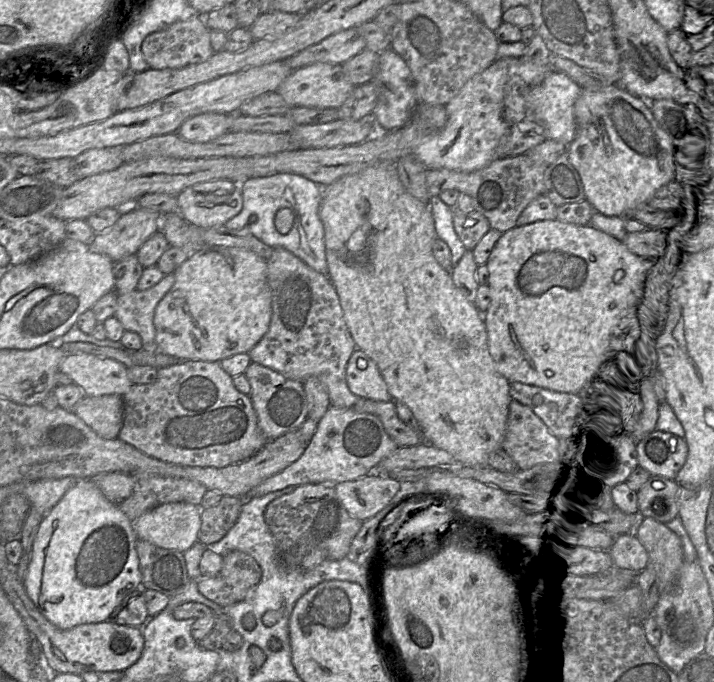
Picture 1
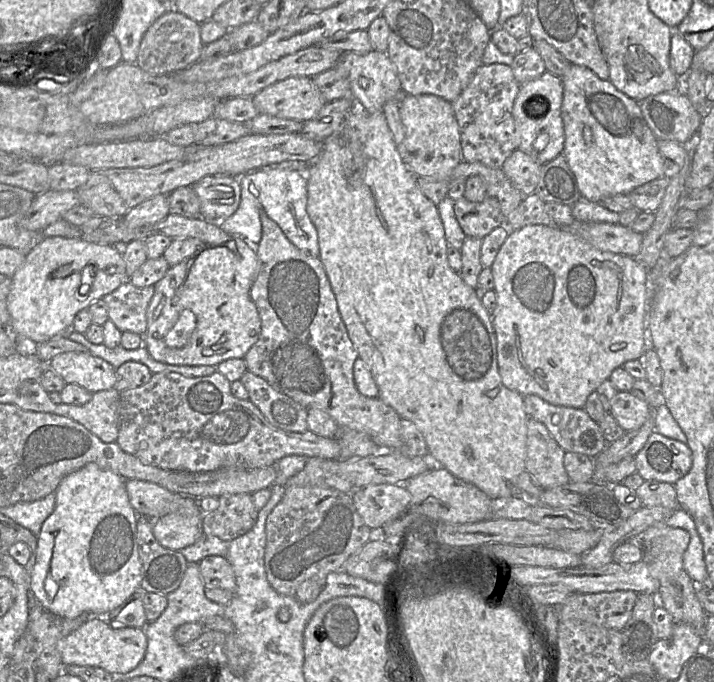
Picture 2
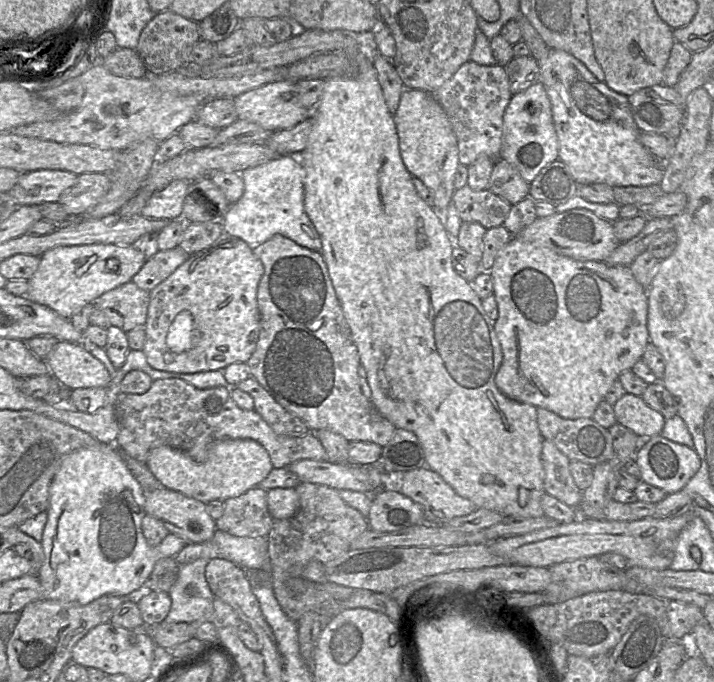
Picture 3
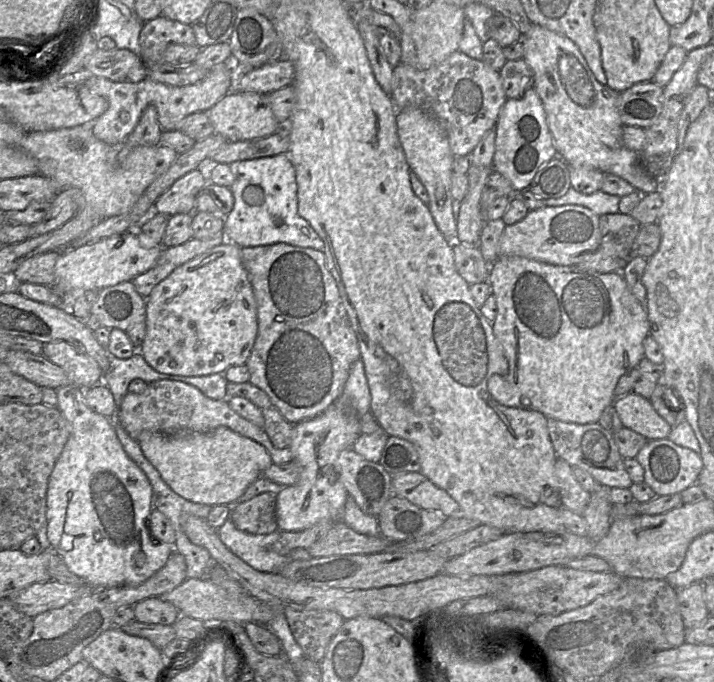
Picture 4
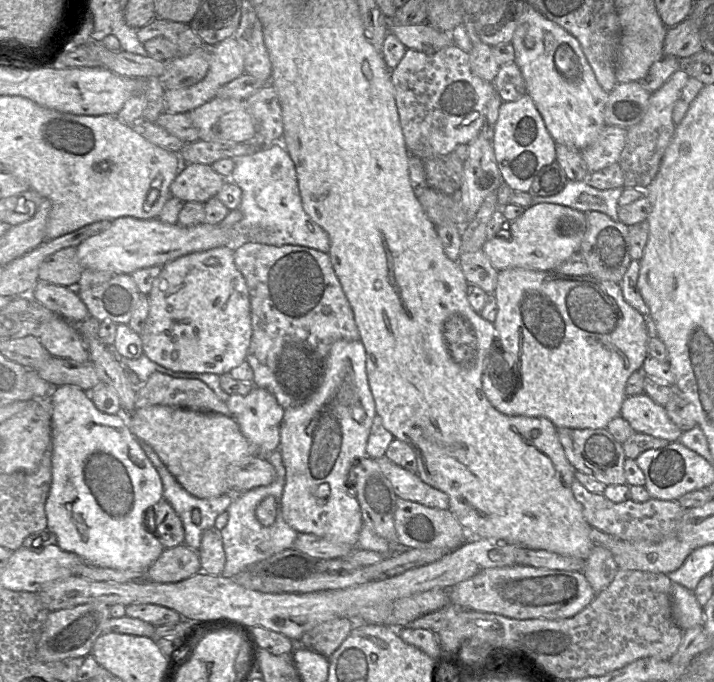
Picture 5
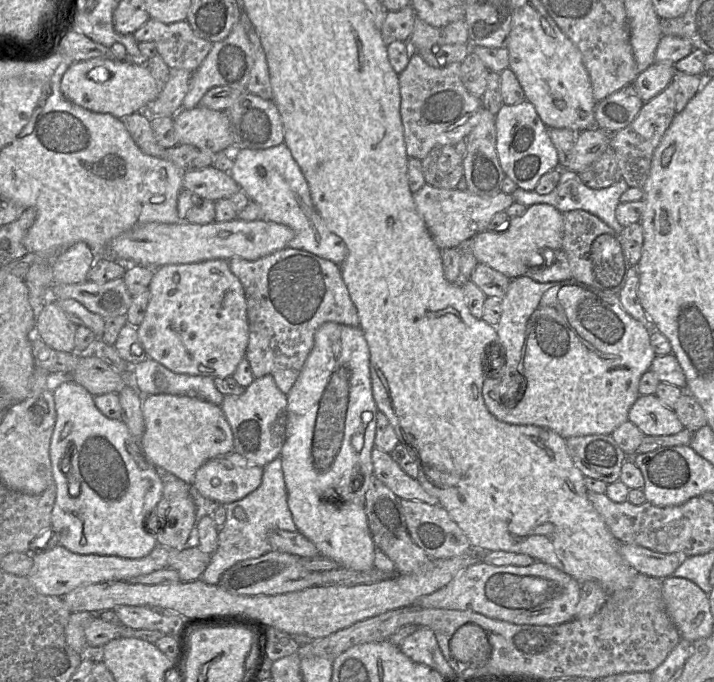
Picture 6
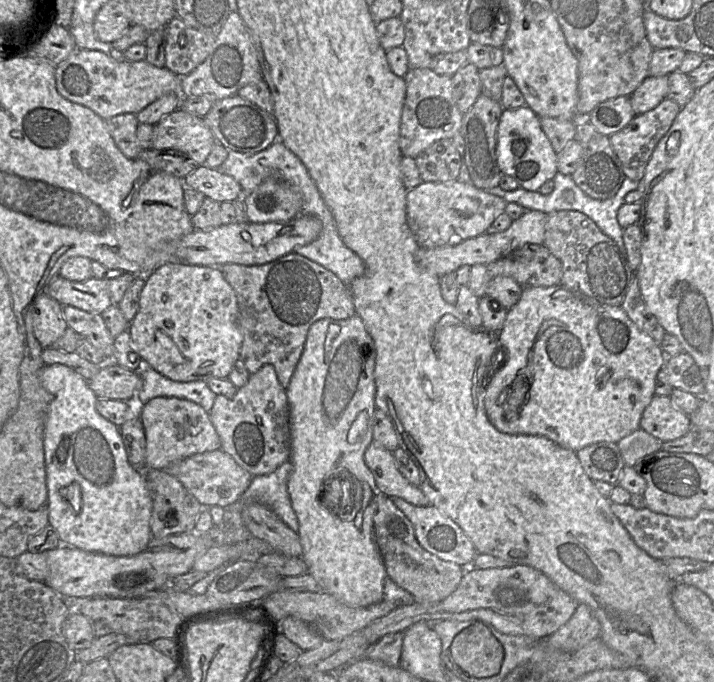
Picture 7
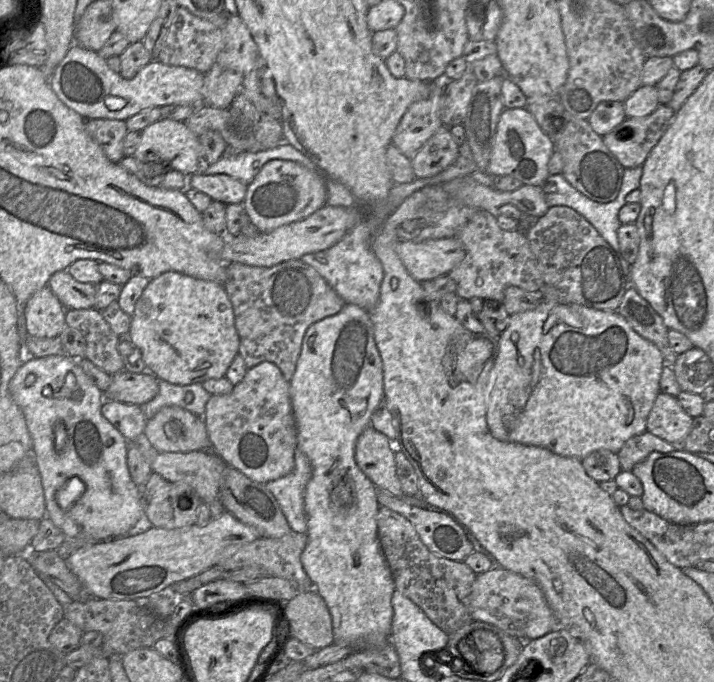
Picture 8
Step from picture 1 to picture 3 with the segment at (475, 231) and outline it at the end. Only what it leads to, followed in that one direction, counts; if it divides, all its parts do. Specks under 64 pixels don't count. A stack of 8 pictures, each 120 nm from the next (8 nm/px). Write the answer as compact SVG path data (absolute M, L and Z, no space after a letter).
M468 185L455 190L452 202L463 222L479 223L486 230L503 226L512 207L491 191L473 191Z

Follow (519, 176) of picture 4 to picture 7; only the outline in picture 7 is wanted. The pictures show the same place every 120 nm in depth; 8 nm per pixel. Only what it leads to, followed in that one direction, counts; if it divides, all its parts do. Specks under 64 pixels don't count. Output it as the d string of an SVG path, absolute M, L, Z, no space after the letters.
M527 105L503 109L496 133L496 157L502 174L511 176L528 191L538 191L558 172L557 153L542 130L540 118Z

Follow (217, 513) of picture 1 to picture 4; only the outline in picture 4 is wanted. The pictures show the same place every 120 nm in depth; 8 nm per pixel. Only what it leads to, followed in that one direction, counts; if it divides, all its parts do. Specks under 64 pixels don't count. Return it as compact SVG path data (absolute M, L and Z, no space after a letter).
M265 492L231 506L230 519L243 532L261 535L278 529L275 514L276 495Z

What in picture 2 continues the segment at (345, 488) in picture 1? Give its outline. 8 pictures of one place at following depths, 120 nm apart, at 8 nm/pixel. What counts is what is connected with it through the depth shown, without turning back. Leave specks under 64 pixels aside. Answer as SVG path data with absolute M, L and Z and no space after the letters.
M377 484L355 489L351 494L354 506L363 522L370 529L403 514L411 500L411 494L403 485Z

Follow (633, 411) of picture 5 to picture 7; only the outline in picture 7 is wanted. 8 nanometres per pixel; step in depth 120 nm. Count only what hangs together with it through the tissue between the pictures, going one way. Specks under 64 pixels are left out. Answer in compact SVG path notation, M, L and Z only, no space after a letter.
M654 395L640 420L640 428L662 442L684 436L690 427L689 416L674 406L670 396Z

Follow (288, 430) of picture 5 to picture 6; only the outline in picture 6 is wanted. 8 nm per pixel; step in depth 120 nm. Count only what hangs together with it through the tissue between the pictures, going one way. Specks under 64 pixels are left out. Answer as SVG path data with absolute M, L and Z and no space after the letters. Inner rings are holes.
M334 322L322 324L315 332L314 344L303 368L290 392L287 394L285 438L279 458L282 462L287 491L287 503L297 530L316 546L320 555L335 560L343 568L356 571L368 571L374 568L376 546L368 526L365 511L365 494L374 476L371 453L374 448L377 412L378 409L373 398L371 387L370 353L362 330L359 327L350 327ZM353 490L357 490L357 497L353 498L352 501L348 494Z

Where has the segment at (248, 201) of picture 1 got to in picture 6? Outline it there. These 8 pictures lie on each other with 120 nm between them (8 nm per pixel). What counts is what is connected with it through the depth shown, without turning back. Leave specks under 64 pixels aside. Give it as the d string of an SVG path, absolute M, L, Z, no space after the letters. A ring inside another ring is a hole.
M284 143L263 150L236 149L232 152L232 155L233 166L228 173L250 201L259 205L261 220L285 225L293 230L294 237L287 244L288 248L310 252L337 265L340 265L345 260L347 249L343 240L326 227L312 202L307 181ZM259 167L265 170L265 176L259 174Z

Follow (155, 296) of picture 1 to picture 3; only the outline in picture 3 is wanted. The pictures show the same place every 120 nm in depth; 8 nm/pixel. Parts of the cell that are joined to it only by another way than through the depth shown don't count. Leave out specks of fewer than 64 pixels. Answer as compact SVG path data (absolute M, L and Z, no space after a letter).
M129 281L110 291L103 293L96 301L111 325L124 332L145 326L150 292L140 289L133 281Z

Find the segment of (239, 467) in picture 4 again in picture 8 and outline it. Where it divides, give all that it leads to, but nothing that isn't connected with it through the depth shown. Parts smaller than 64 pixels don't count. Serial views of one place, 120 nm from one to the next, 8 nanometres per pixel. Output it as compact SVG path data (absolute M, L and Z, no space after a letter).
M165 406L147 420L142 438L159 452L191 452L210 448L203 418L178 406Z

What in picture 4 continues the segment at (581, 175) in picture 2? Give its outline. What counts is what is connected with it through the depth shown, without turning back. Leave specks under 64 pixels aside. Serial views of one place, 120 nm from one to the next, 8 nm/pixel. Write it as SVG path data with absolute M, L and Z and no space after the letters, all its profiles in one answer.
M531 25L529 31L522 36L524 55L534 74L534 89L539 95L546 112L548 128L554 140L557 157L569 166L591 167L602 173L616 175L630 183L641 195L659 191L660 180L649 175L642 167L639 153L629 150L623 144L623 123L618 112L618 98L621 93L599 83L576 44L569 38L547 30L538 25Z

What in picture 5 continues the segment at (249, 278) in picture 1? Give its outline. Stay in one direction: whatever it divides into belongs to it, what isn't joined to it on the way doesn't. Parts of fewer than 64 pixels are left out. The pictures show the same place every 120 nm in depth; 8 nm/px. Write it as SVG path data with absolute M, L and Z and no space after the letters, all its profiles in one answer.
M234 247L187 254L162 266L148 294L149 313L141 336L143 354L174 372L224 375L246 359L252 336L246 281L234 262Z

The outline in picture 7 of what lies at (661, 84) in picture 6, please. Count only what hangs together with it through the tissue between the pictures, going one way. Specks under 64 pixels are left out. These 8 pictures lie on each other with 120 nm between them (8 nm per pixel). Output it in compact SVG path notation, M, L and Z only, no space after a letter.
M649 75L631 95L635 115L657 107L668 95L668 76Z

